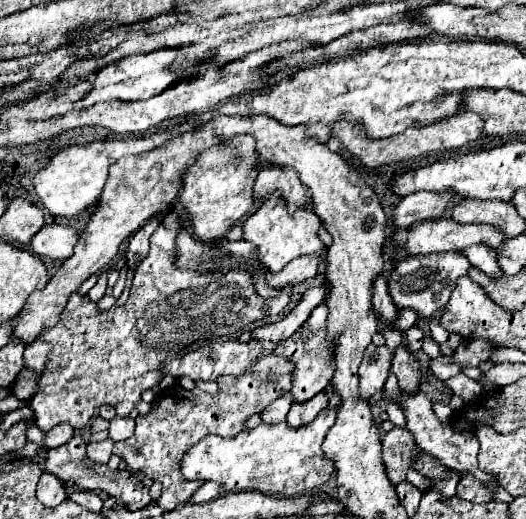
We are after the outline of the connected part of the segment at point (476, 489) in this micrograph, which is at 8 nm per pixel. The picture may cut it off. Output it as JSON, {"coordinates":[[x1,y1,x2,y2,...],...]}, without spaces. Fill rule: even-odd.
{"coordinates":[[469,473,461,476,456,495,466,501,474,501,474,503,488,503,488,501,492,501,490,491,486,491,486,487,482,487,482,483,478,483,474,479,474,475]]}

